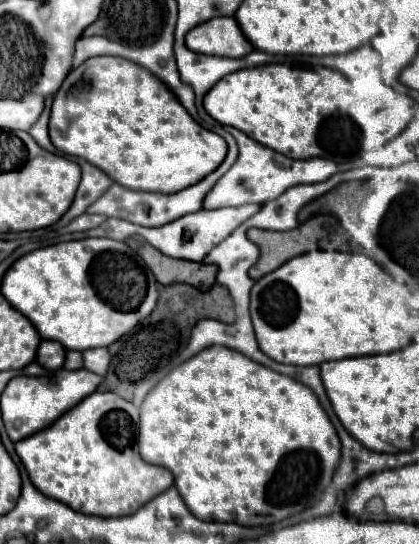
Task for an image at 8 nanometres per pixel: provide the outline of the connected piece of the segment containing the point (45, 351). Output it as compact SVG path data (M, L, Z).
M42 341L38 347L38 357L36 361L46 367L46 369L60 369L66 359L66 349L58 341Z

